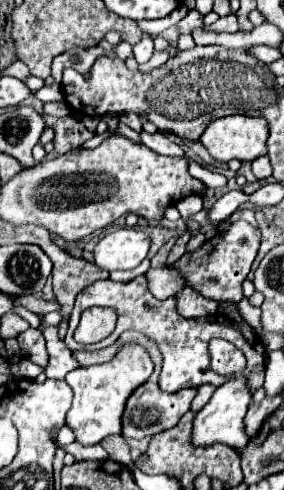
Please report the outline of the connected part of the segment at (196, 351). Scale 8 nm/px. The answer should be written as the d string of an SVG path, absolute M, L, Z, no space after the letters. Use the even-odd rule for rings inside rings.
M139 276L131 282L113 282L113 280L99 280L95 284L91 284L89 288L81 290L77 294L77 300L75 300L75 310L71 312L71 320L69 320L69 330L67 330L67 346L71 350L101 350L101 348L107 348L111 346L119 336L121 332L125 330L139 330L143 332L145 336L149 336L151 340L155 340L161 348L161 354L163 354L163 372L161 372L161 390L165 392L177 392L177 390L183 390L183 388L197 388L201 384L213 384L213 386L221 386L225 384L231 376L219 376L217 372L211 372L209 368L209 354L207 354L207 346L209 346L209 340L213 336L217 338L225 338L227 342L235 344L247 358L247 366L243 370L243 374L247 378L251 378L253 382L257 382L257 388L263 384L263 376L265 376L265 348L263 344L259 342L259 350L257 350L257 338L245 338L243 332L233 324L231 318L223 316L223 314L211 314L209 318L193 318L193 320L187 320L187 318L181 318L177 312L175 312L175 300L169 298L169 300L157 300L153 298L153 294L149 292L147 288L147 278L145 276ZM93 306L107 306L107 308L113 308L117 312L117 328L115 332L107 338L107 340L101 340L99 344L93 344L93 346L81 346L73 340L73 332L79 324L79 318L81 318L81 312L85 312L87 308L93 308Z

